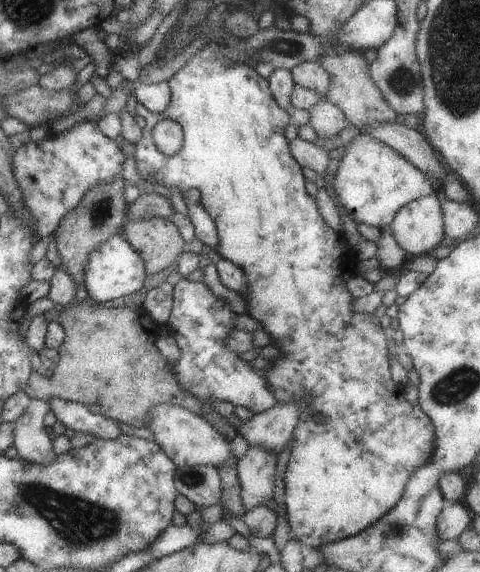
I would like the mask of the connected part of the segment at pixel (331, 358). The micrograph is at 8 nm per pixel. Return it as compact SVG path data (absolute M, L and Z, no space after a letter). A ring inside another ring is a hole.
M210 42L208 45L196 52L192 58L188 60L183 68L180 68L167 81L169 86L168 106L159 113L153 113L146 110L140 103L135 104L135 113L144 118L144 127L141 128L141 137L138 142L133 145L134 166L138 176L145 179L151 184L162 184L166 188L176 188L182 193L187 190L196 189L199 193L199 204L206 211L206 214L212 219L217 234L215 251L220 257L232 261L236 266L242 269L245 279L245 306L248 316L260 323L261 329L268 334L273 345L281 353L278 358L272 360L270 368L262 369L266 388L273 394L275 402L293 403L299 409L299 417L296 419L292 436L290 439L290 448L288 452L288 460L284 470L284 510L288 524L290 524L289 534L298 543L302 545L304 550L317 549L322 545L333 543L363 531L380 517L383 517L402 496L404 485L411 477L412 471L423 464L430 458L433 451L434 431L430 419L423 413L418 406L412 406L406 399L395 394L393 389L394 382L380 382L380 376L388 376L388 364L386 362L386 337L380 326L381 320L377 319L373 313L357 313L351 309L352 301L355 299L345 287L345 281L355 274L355 264L350 262L350 248L346 244L346 240L342 238L342 233L336 232L330 228L316 211L316 205L312 198L308 196L304 189L304 177L302 177L301 166L289 155L288 141L283 136L283 128L289 122L291 117L283 109L276 105L272 98L270 89L268 89L267 79L260 77L255 69L236 61L224 61L217 54L218 43ZM162 119L170 119L177 122L181 126L183 134L182 146L170 156L164 156L155 148L151 139L152 127ZM312 412L322 412L325 416L324 422L315 422L312 419Z

